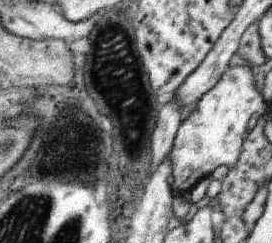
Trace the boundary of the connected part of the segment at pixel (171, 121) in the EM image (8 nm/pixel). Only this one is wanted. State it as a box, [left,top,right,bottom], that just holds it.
[150,99,182,167]

